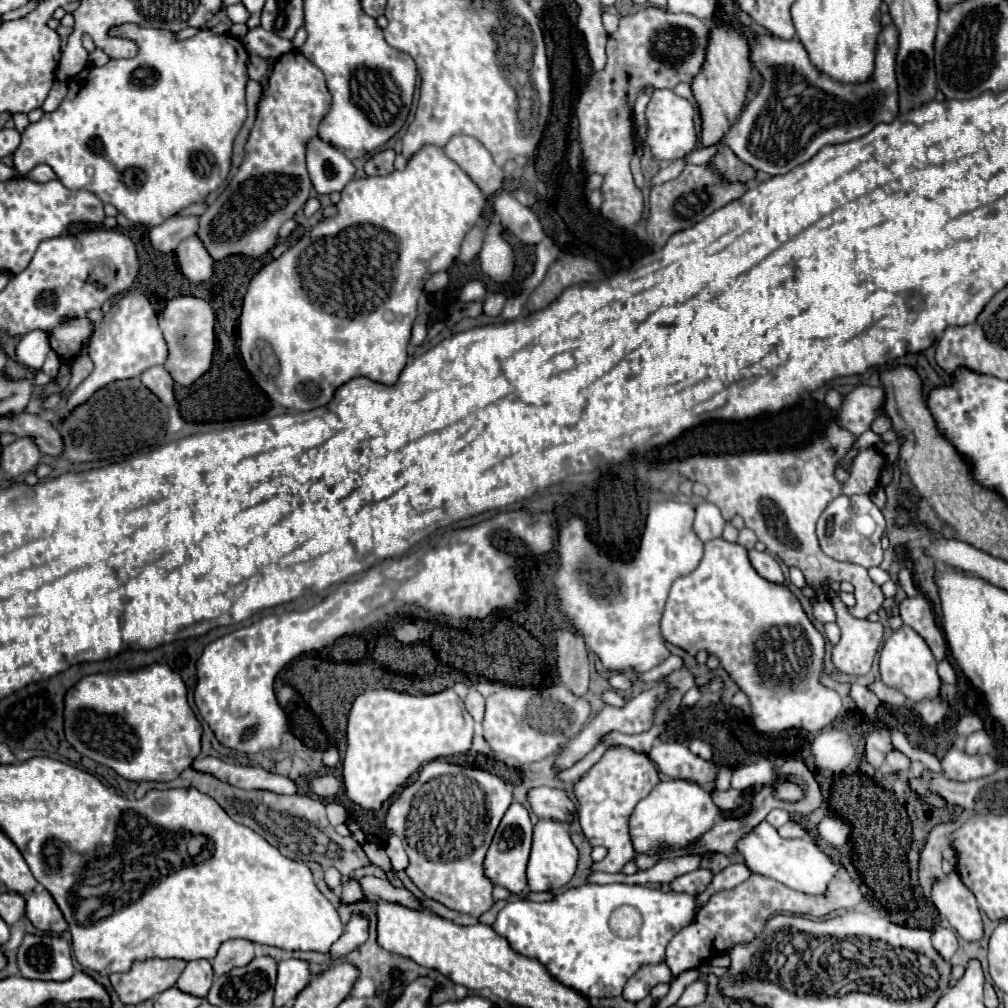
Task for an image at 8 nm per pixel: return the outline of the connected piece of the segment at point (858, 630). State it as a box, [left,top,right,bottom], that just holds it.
[832,598,884,676]

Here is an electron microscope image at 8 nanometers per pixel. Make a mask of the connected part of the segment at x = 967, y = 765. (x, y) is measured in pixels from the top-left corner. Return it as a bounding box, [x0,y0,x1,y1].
[942,746,1000,782]

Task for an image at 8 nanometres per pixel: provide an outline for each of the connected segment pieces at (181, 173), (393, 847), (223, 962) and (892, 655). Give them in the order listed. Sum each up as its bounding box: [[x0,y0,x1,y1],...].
[[14,24,248,226],[386,836,408,870],[212,940,254,976],[880,626,942,704]]

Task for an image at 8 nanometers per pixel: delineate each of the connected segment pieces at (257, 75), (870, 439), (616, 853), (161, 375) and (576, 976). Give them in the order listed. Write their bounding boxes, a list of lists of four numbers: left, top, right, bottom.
[[248,56,268,82],[844,430,882,466],[574,746,658,872],[140,366,174,406],[492,884,694,1000]]

